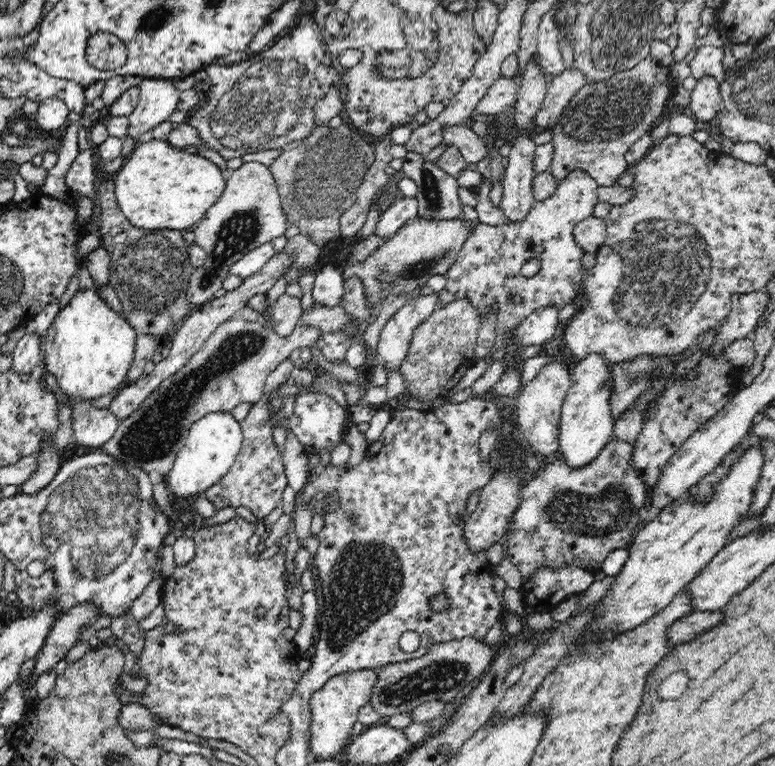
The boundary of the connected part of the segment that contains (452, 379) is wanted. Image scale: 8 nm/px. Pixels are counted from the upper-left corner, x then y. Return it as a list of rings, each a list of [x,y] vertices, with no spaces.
[[[459,299],[438,307],[423,320],[412,333],[408,354],[399,366],[407,386],[406,393],[419,401],[428,401],[454,388],[476,360],[475,340],[482,323],[481,312],[470,304],[470,299]]]

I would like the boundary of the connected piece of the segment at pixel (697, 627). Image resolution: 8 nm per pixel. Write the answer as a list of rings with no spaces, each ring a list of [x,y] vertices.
[[[723,609],[714,611],[692,611],[690,614],[674,621],[674,624],[668,628],[666,637],[669,644],[679,645],[686,642],[691,642],[708,632],[710,628],[720,626],[720,621],[723,619]]]

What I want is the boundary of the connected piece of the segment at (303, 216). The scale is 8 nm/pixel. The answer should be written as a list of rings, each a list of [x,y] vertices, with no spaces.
[[[317,122],[307,137],[297,143],[292,143],[282,149],[282,155],[278,156],[269,167],[277,184],[281,207],[289,224],[298,226],[301,234],[308,234],[308,238],[312,238],[318,248],[327,249],[328,245],[340,234],[340,215],[357,199],[363,176],[375,161],[376,140],[368,144],[366,136],[350,125],[342,124],[337,129],[332,129],[328,124]]]

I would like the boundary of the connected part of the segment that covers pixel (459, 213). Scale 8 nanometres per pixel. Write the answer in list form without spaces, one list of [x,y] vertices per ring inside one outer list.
[[[407,152],[400,162],[405,176],[417,184],[420,219],[463,219],[462,202],[458,197],[458,181],[439,168],[426,155]]]

